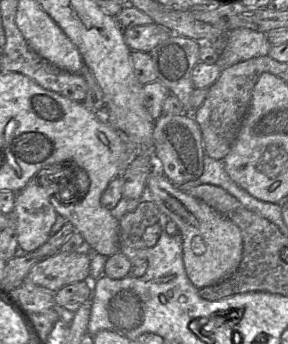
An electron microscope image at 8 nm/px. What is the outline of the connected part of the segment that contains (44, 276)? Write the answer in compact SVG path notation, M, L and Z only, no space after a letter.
M90 247L74 253L58 252L43 258L29 270L24 281L55 293L62 287L90 277Z

